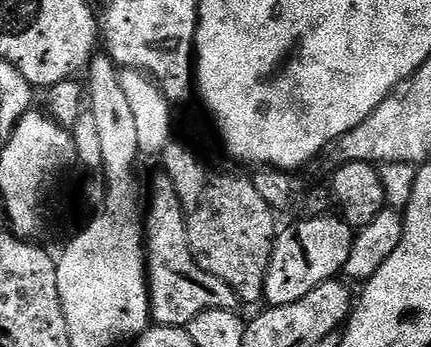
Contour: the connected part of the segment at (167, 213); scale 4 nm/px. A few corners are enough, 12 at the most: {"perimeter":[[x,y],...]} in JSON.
{"perimeter":[[165,174],[145,208],[147,293],[160,328],[186,328],[239,295],[189,250]]}

